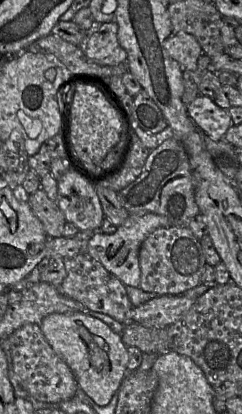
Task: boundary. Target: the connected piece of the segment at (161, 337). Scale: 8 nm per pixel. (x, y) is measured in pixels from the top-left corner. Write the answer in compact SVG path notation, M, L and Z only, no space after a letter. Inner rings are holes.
M132 321L124 326L121 337L127 347L135 346L143 354L164 355L171 351L167 328L145 327Z

